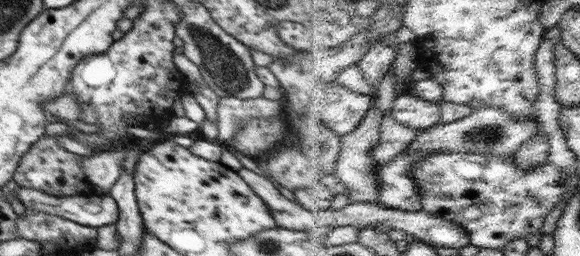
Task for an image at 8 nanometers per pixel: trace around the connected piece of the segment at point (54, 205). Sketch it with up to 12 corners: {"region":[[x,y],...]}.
{"region":[[19,186],[25,209],[92,228],[119,219],[109,194],[57,197]]}

